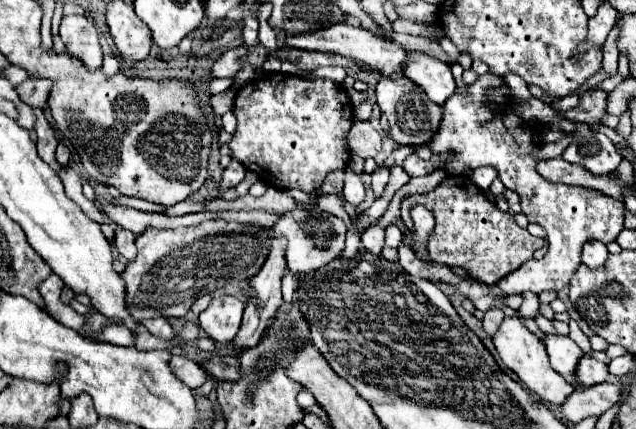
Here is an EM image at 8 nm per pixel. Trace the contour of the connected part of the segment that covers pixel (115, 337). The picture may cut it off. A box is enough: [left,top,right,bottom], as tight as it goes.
[97,325,137,345]

